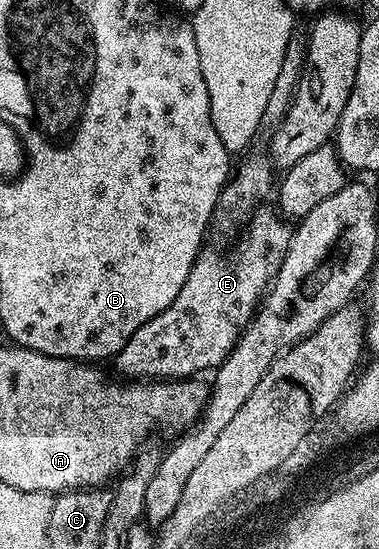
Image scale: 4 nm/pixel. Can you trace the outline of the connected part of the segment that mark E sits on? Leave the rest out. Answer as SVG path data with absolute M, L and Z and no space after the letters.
M274 209L262 210L246 223L239 250L228 254L200 250L177 300L129 336L113 359L124 379L183 380L198 375L198 370L217 368L227 359L275 281L291 243L292 227Z

